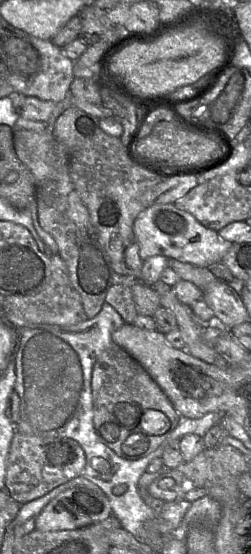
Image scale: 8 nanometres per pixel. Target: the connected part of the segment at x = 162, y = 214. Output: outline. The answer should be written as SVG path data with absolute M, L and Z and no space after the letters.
M172 203L153 204L145 208L134 222L134 234L143 261L161 255L208 268L211 264L220 262L233 245L220 237L217 231L206 228L192 214L178 209Z

